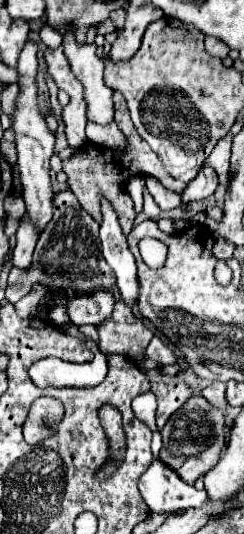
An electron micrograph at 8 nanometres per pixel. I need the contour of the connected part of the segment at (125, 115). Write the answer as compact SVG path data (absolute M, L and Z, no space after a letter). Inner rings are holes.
M115 93L113 95L115 99L115 123L119 125L119 129L125 133L125 137L129 139L129 149L127 151L113 151L113 149L107 149L107 147L99 147L99 145L85 145L81 147L71 159L63 161L63 171L69 175L69 189L77 195L81 207L95 219L99 221L99 191L103 191L103 195L107 195L107 199L113 203L115 207L115 213L119 217L119 223L123 227L123 233L127 235L134 227L134 221L136 214L134 214L134 208L131 208L131 197L123 191L123 183L131 177L131 175L137 175L137 173L143 173L143 175L153 175L157 177L167 189L173 189L173 191L183 191L187 185L183 181L177 181L173 179L171 175L165 173L163 165L159 163L157 155L147 147L147 143L139 137L139 133L135 131L133 123L131 123L131 117L129 117L129 111L127 111L127 103L123 99L123 95Z

